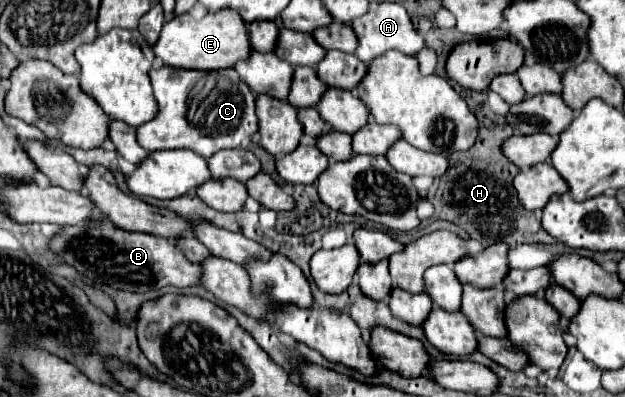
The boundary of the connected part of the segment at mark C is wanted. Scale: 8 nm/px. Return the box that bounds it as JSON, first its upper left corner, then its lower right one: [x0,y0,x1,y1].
[136,66,258,158]

